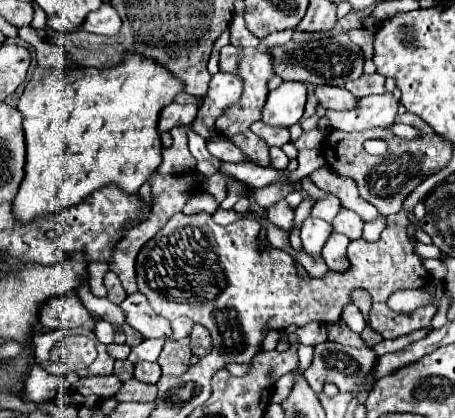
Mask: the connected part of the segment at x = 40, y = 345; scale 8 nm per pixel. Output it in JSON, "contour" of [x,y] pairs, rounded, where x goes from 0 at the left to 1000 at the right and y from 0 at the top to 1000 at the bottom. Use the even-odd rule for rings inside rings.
{"contour":[[[110,789],[110,794],[97,794],[97,799],[79,799],[70,809],[70,823],[75,823],[75,866],[84,876],[92,876],[101,890],[123,895],[123,900],[145,900],[149,880],[136,876],[136,871],[123,871],[114,861],[114,852],[110,852],[110,837],[114,837],[119,818],[141,809],[145,799],[154,799],[154,789]]]}

